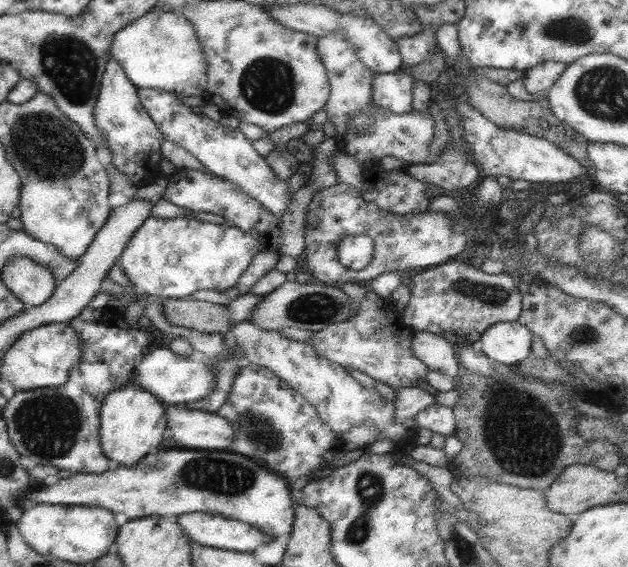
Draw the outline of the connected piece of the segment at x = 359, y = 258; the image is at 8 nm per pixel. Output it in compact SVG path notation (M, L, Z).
M346 237L336 243L338 261L350 271L362 271L372 259L372 241L368 237Z

